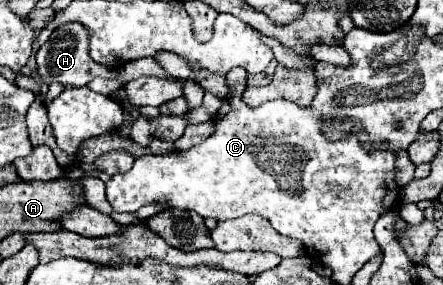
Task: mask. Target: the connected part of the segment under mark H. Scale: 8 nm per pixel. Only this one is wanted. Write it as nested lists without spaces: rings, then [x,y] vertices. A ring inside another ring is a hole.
[[[65,24],[61,28],[57,28],[49,42],[45,46],[39,48],[37,52],[37,72],[43,80],[43,84],[53,84],[59,82],[65,88],[83,88],[87,86],[87,82],[91,82],[93,78],[119,78],[119,72],[115,68],[109,66],[101,66],[97,62],[93,62],[89,58],[89,34],[83,26],[79,24]]]

